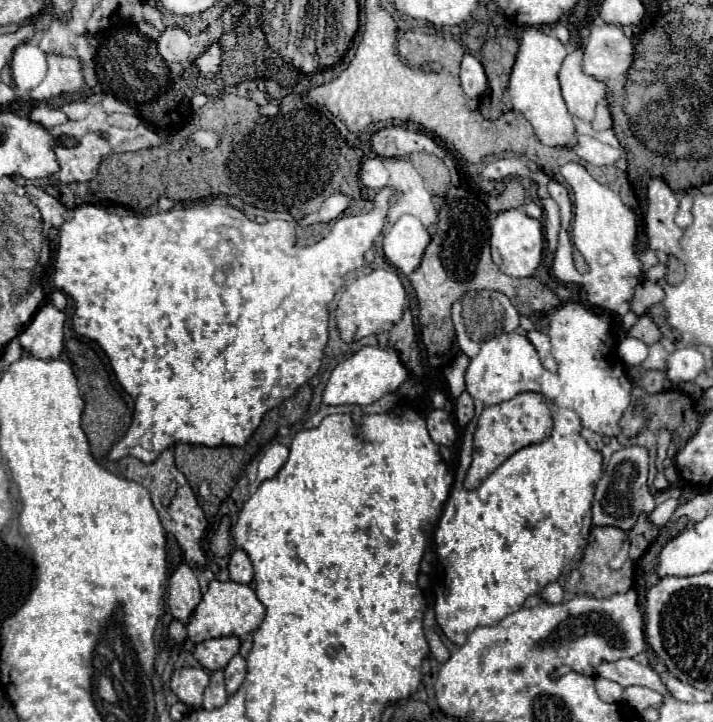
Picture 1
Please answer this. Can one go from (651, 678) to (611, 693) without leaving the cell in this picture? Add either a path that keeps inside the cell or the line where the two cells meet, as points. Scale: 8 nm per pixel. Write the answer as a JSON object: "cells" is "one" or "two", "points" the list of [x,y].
{"cells":"two","points":[[595,677],[605,678],[607,680],[610,680],[611,682],[616,682],[617,684],[620,684],[622,687],[624,687]]}

